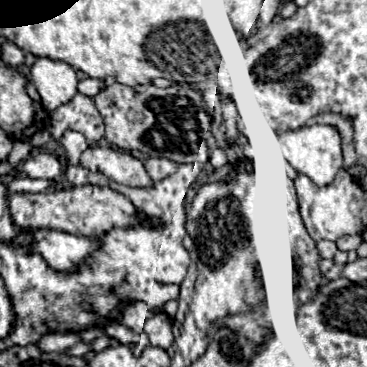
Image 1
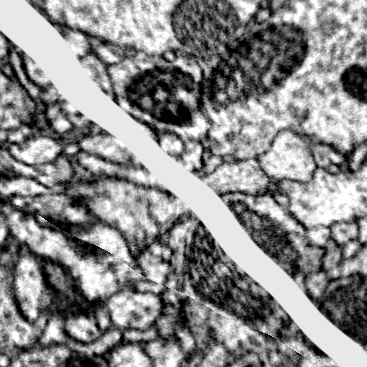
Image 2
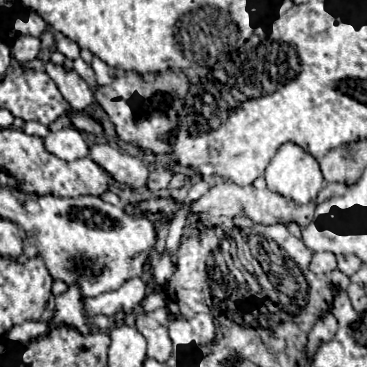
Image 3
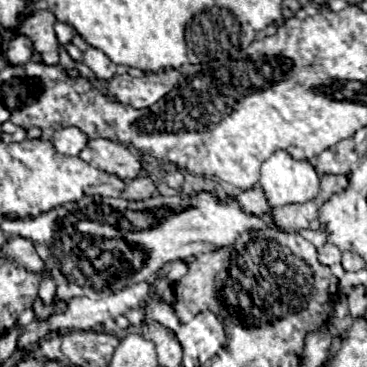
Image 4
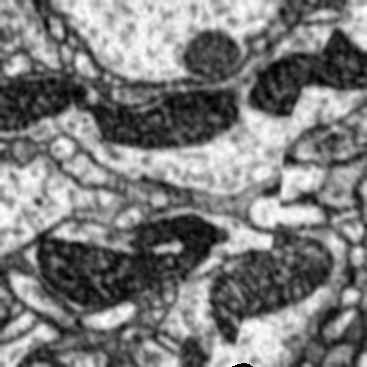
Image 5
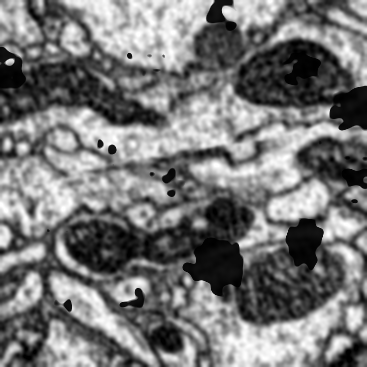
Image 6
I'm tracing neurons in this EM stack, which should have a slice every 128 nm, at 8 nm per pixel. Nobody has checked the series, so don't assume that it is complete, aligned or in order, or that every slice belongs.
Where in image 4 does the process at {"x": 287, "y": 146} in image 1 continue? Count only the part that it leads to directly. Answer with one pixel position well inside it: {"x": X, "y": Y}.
{"x": 282, "y": 179}

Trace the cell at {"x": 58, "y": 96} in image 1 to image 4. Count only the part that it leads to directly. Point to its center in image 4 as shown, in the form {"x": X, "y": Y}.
{"x": 64, "y": 31}

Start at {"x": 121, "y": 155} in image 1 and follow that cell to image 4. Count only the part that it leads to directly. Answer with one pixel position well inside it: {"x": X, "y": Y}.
{"x": 111, "y": 156}

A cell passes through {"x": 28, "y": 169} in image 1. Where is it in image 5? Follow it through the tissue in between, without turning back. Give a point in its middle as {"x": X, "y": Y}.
{"x": 63, "y": 148}

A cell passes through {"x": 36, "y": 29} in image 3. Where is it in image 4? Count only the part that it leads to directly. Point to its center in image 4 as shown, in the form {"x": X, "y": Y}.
{"x": 8, "y": 8}

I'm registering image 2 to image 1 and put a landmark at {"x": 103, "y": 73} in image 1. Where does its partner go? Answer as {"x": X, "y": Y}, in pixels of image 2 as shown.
{"x": 128, "y": 43}

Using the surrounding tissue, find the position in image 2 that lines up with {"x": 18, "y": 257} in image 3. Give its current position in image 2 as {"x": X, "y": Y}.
{"x": 19, "y": 268}

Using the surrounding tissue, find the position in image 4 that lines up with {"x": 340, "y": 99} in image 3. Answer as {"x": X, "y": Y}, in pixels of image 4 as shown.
{"x": 343, "y": 104}

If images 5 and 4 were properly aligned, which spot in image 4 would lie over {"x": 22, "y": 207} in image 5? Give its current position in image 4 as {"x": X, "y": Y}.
{"x": 32, "y": 191}

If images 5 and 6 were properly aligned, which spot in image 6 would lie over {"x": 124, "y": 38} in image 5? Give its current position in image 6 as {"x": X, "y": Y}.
{"x": 117, "y": 21}

